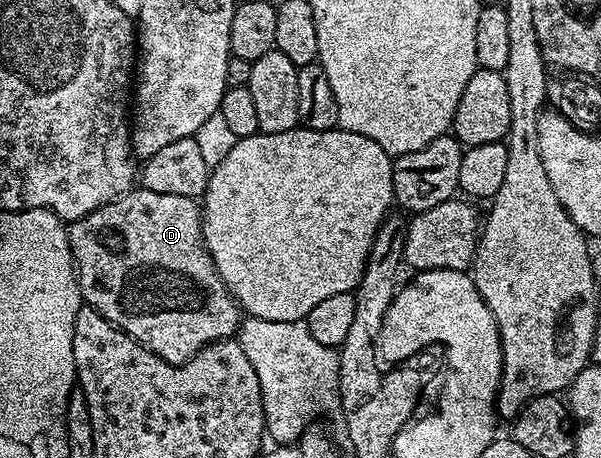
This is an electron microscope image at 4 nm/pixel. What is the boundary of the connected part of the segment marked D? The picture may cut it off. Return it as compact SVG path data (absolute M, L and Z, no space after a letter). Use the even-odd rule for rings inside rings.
M131 188L112 202L105 202L100 208L96 208L69 223L70 251L74 257L74 264L78 272L78 287L82 293L83 303L99 310L113 326L119 326L127 336L135 338L140 345L146 347L153 354L158 354L165 362L181 364L197 354L207 342L220 342L230 340L239 333L240 307L234 297L226 291L226 285L222 283L221 276L214 269L214 261L206 250L206 243L202 241L202 217L197 201L188 196L168 196L160 192Z

